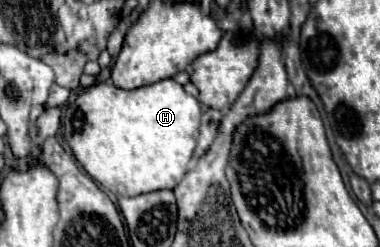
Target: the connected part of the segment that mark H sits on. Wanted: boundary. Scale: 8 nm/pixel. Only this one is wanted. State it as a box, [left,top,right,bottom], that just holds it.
[64,79,202,197]

